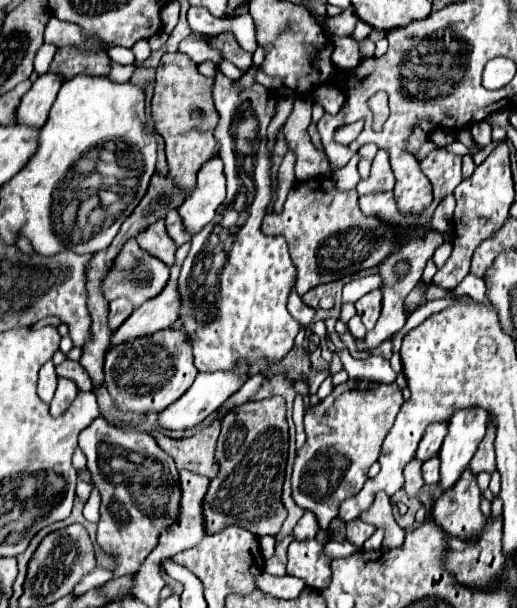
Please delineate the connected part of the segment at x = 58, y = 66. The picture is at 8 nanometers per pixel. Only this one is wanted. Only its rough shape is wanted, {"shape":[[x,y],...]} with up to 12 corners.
{"shape":[[57,49],[49,71],[65,79],[107,75],[105,51]]}

